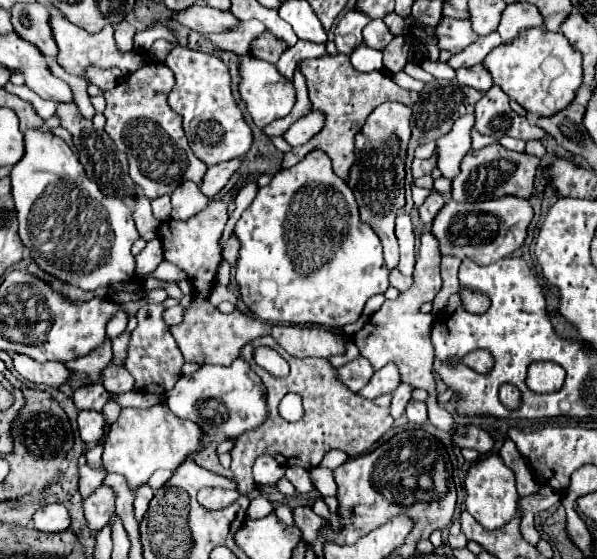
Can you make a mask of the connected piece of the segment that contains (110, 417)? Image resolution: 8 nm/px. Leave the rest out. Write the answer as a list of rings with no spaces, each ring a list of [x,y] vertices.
[[[108,402],[108,404],[104,406],[104,410],[102,410],[102,414],[104,414],[106,426],[104,426],[104,436],[98,440],[98,444],[104,442],[104,438],[106,438],[106,434],[108,434],[108,426],[112,426],[112,422],[116,422],[116,418],[120,416],[120,406],[118,406],[116,402]]]

